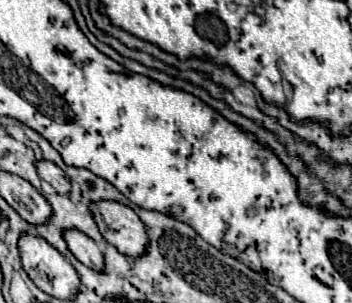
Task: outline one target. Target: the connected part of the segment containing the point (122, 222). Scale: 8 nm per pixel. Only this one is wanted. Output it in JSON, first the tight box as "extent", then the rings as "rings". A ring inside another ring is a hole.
{"extent":[92,200,148,258],"rings":[[[100,200],[92,206],[94,220],[106,242],[116,246],[116,250],[128,258],[142,258],[148,250],[148,234],[142,220],[118,202]]]}

